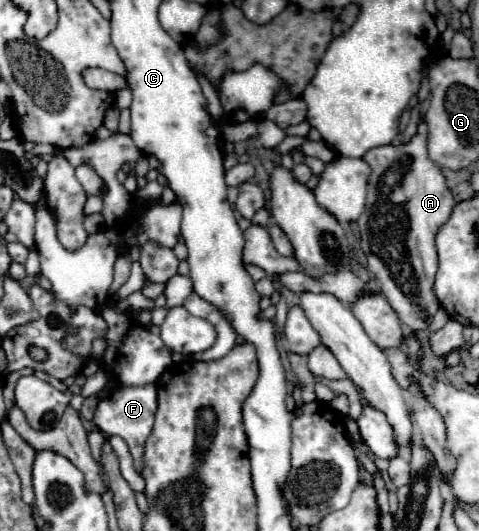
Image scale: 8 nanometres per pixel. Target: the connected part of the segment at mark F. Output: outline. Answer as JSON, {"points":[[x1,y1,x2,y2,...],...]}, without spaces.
{"points":[[145,385,139,389,127,389,127,387,117,387,113,389,103,401,99,401,95,415,93,415,93,425,105,433,107,437,119,435,121,439,127,441,127,447,131,451,135,469,141,473,143,471,143,455,145,455,145,441,153,431,155,423,155,411,157,411,157,387,155,385]]}

